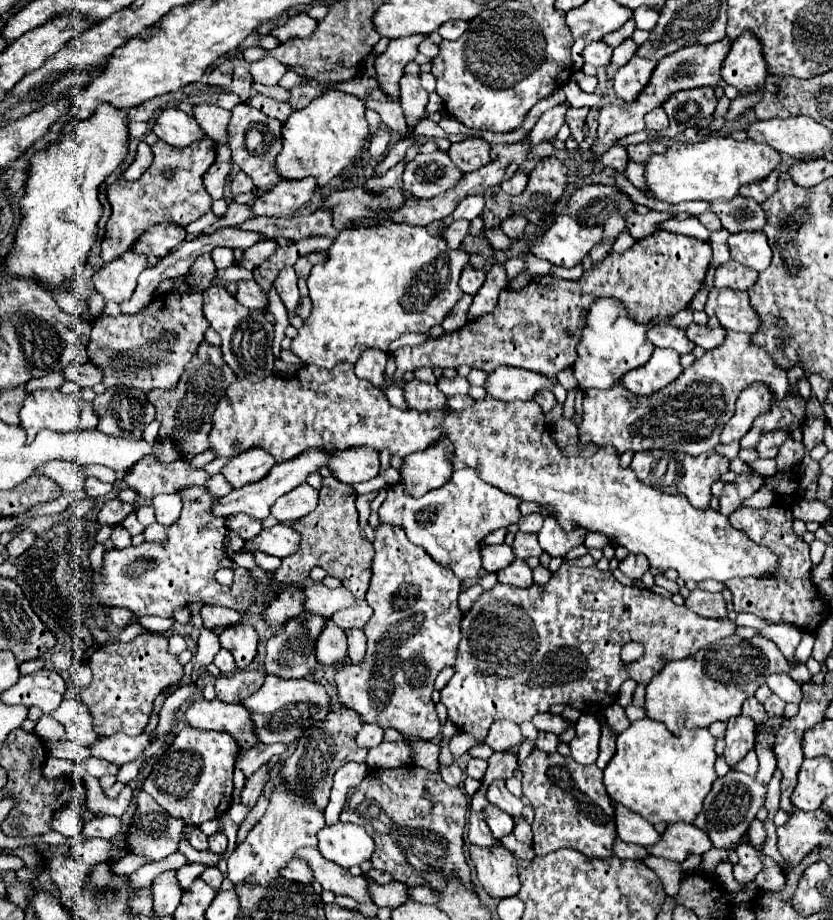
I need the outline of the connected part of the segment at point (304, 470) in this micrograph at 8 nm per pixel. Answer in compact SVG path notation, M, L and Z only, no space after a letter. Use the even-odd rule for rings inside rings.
M312 448L312 452L304 452L304 456L296 456L288 462L282 462L282 464L276 464L276 468L272 468L272 472L264 478L264 480L258 480L258 482L252 482L252 484L246 484L244 488L240 490L234 490L232 494L220 498L214 506L212 506L212 512L216 516L232 516L232 514L238 514L238 512L244 512L248 516L254 516L258 520L264 520L270 516L270 508L272 504L282 496L286 494L290 488L296 488L300 486L309 474L318 472L322 466L328 466L328 460L332 456L328 456L328 452L316 452L316 448Z

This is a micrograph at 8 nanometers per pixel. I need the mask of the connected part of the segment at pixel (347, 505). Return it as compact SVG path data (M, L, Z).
M334 476L322 480L320 502L314 512L304 516L294 528L302 534L300 550L282 560L282 566L274 572L276 580L288 584L302 584L314 566L322 566L328 576L336 576L358 598L364 598L372 578L374 546L362 538L358 530L358 512L354 506L356 492L350 484L340 484Z

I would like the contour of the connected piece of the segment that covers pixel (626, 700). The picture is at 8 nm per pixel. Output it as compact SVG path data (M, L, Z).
M628 679L626 682L624 682L624 684L622 684L618 695L618 699L617 699L618 703L622 707L625 708L627 705L631 703L632 695L636 686L637 686L637 683L632 679Z

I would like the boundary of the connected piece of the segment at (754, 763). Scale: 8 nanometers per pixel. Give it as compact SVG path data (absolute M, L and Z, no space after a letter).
M750 750L748 752L748 756L736 766L736 770L740 770L740 772L744 772L744 774L750 774L750 776L754 776L756 774L756 770L758 770L758 756L756 756L756 752L754 750Z

